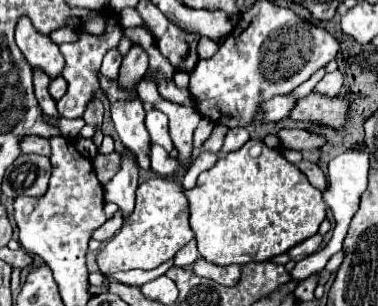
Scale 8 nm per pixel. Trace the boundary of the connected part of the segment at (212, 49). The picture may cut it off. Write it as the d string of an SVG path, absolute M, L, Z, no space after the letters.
M205 37L199 39L199 49L197 49L199 51L199 59L213 57L217 53L217 49L219 49L219 43L215 43L211 39L205 39Z

